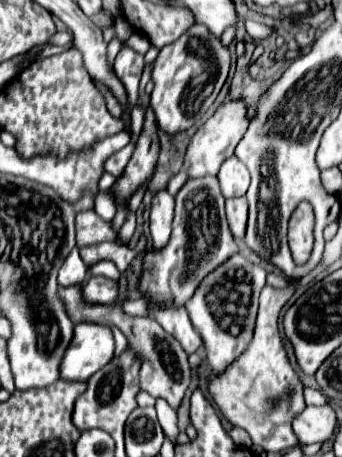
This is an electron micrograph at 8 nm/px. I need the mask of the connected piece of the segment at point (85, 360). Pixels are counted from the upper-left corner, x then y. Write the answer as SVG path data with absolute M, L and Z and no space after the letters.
M78 323L74 339L60 365L60 375L66 381L88 381L114 357L114 337L104 325Z

